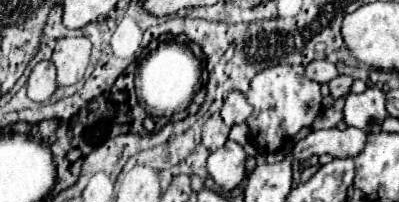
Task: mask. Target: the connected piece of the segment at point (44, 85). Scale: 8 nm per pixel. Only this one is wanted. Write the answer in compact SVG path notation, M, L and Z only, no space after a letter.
M48 60L38 62L30 72L26 88L28 88L30 100L46 102L56 90L56 68L54 68L54 64Z

